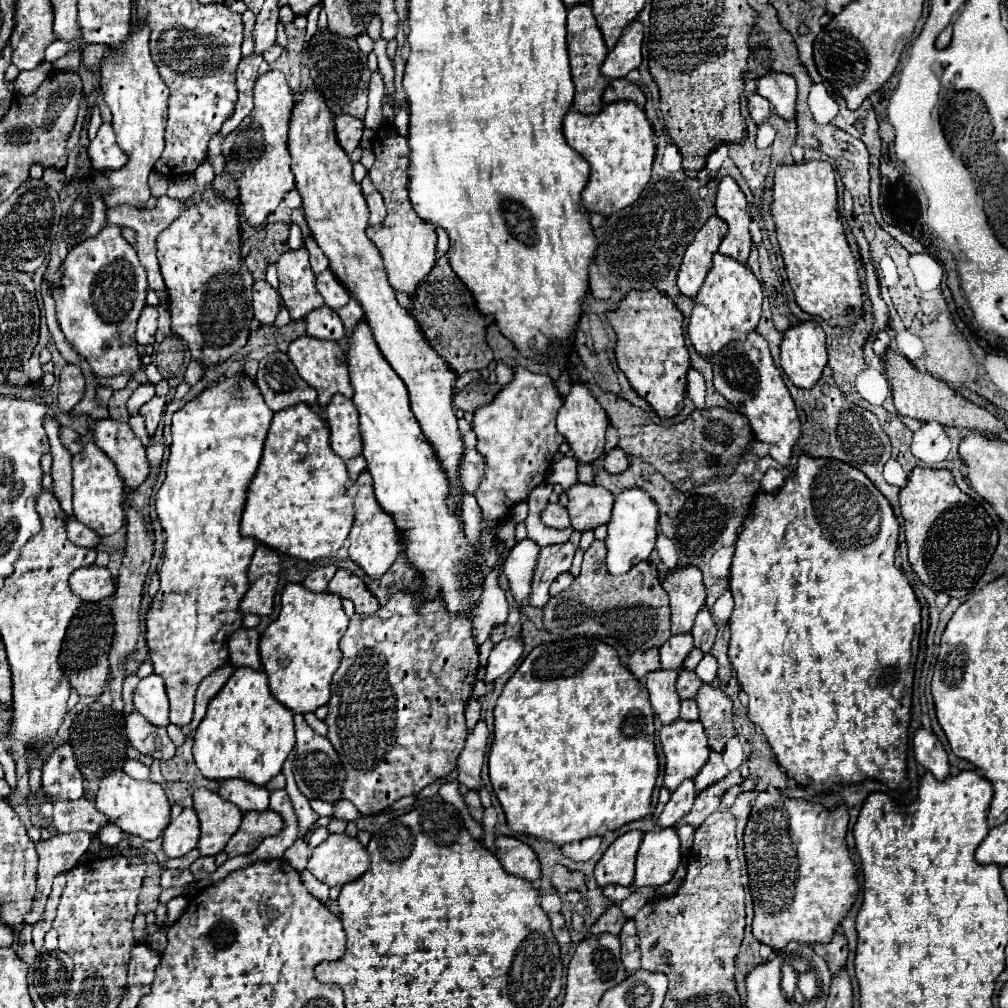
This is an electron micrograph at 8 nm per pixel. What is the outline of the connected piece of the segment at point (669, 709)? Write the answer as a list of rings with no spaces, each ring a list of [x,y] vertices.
[[[652,671],[646,677],[646,687],[650,693],[650,703],[654,707],[654,713],[660,717],[662,723],[672,723],[678,719],[680,711],[680,697],[674,689],[678,671]]]

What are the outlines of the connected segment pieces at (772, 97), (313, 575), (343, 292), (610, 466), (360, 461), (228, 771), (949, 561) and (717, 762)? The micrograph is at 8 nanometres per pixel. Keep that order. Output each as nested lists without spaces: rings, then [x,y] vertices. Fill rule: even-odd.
[[[770,73],[758,81],[758,93],[766,97],[772,111],[782,119],[794,119],[796,81],[786,73]]]
[[[326,565],[316,571],[310,571],[308,577],[304,579],[304,587],[308,587],[310,591],[316,591],[316,593],[326,591],[326,585],[334,577],[334,573],[336,573],[336,565]]]
[[[330,269],[322,271],[316,277],[316,289],[324,297],[324,305],[328,305],[330,309],[340,309],[350,299],[350,291],[338,281],[338,277]]]
[[[614,447],[612,451],[606,453],[606,457],[604,457],[604,469],[608,473],[620,473],[626,467],[628,467],[628,457],[626,457],[626,453],[620,447]]]
[[[356,455],[356,457],[348,459],[348,461],[346,461],[346,467],[348,467],[350,479],[354,481],[354,479],[356,479],[364,469],[366,469],[366,459],[364,459],[364,455]]]
[[[238,667],[220,693],[210,699],[208,711],[194,733],[194,761],[208,779],[240,777],[266,785],[282,771],[282,763],[294,747],[294,713],[268,689],[264,671]]]
[[[914,467],[910,471],[906,487],[900,489],[900,507],[906,529],[908,559],[912,569],[918,573],[920,581],[932,587],[934,591],[948,593],[950,597],[958,599],[966,597],[968,591],[978,583],[978,579],[986,571],[986,565],[998,545],[998,529],[994,527],[986,509],[960,491],[948,469],[924,469],[924,467]]]
[[[710,751],[710,759],[708,763],[700,769],[700,775],[696,775],[694,783],[696,783],[696,791],[706,789],[708,785],[720,781],[722,777],[728,775],[728,767],[722,763],[722,755],[718,751]]]

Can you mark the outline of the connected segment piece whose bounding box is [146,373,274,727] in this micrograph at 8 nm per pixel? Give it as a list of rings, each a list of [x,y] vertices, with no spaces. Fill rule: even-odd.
[[[236,373],[218,381],[216,387],[204,389],[172,415],[172,445],[166,463],[166,479],[156,493],[156,515],[168,539],[158,571],[160,589],[146,615],[146,639],[154,671],[162,675],[166,683],[170,723],[178,727],[190,725],[198,683],[210,675],[210,671],[228,663],[226,641],[242,627],[238,603],[248,589],[246,571],[258,543],[252,537],[240,535],[240,519],[246,505],[246,487],[258,471],[272,417],[274,411],[266,407],[260,389],[246,373]]]

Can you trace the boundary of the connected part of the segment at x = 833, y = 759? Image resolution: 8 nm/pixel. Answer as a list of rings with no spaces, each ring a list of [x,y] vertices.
[[[808,457],[798,459],[798,467],[790,479],[776,493],[758,491],[752,503],[752,511],[746,517],[742,531],[736,541],[736,551],[730,567],[728,589],[734,597],[734,611],[728,621],[732,631],[728,657],[736,671],[742,691],[748,695],[748,717],[762,729],[768,739],[778,765],[786,769],[786,775],[802,785],[832,785],[832,783],[860,783],[868,777],[886,783],[896,789],[906,777],[906,753],[908,753],[908,723],[912,707],[912,681],[914,673],[908,673],[912,657],[912,637],[916,625],[920,625],[920,605],[918,599],[902,573],[894,563],[894,553],[898,547],[898,521],[886,497],[874,487],[874,483],[856,467],[840,463],[838,459]]]

